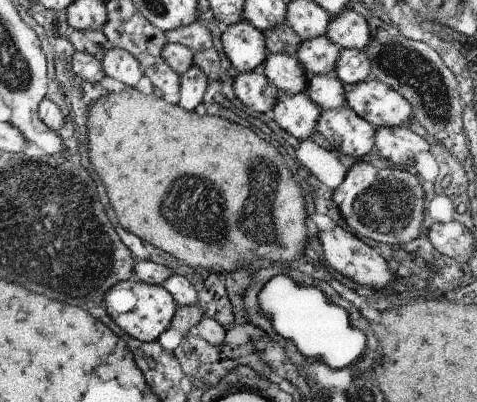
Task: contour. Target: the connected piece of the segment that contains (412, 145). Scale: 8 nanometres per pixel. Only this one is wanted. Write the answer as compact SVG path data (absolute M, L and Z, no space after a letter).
M403 126L375 128L375 156L391 160L393 164L411 164L417 152L425 152L429 146L423 138L415 136Z

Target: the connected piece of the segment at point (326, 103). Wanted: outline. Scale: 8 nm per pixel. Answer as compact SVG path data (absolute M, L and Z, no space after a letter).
M335 74L307 78L307 96L321 110L335 110L345 106L345 86Z

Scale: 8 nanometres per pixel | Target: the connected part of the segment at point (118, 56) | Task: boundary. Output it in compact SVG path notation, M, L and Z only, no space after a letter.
M109 48L103 58L101 58L105 76L125 84L125 86L135 86L137 80L143 76L141 64L137 62L137 58L133 58L133 54L129 54L123 48Z

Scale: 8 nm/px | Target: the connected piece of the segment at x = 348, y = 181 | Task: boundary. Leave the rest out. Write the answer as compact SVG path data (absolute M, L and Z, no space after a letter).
M355 160L355 164L347 170L343 182L331 192L335 206L339 204L339 214L349 230L353 230L359 238L371 238L373 242L407 242L413 240L419 232L421 224L421 208L423 208L423 190L413 174L391 168L373 168L373 162Z

